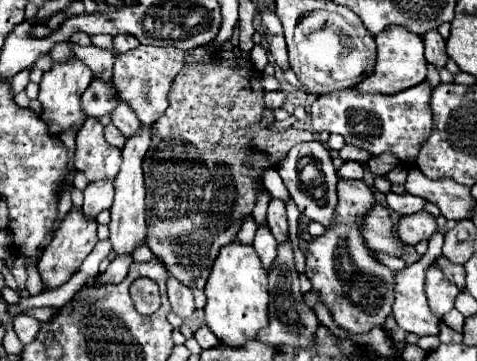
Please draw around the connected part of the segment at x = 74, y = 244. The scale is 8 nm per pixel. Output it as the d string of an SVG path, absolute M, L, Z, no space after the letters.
M72 210L72 212L66 214L64 222L60 224L60 228L54 234L54 240L44 248L42 258L38 262L38 272L42 276L42 282L44 282L46 290L54 290L54 288L66 284L72 278L72 274L80 268L84 258L92 252L92 248L98 242L96 226L98 226L96 220L86 220L80 210Z

